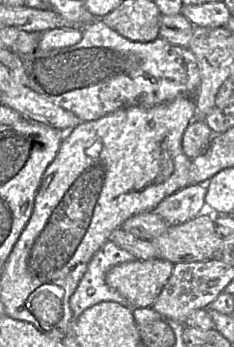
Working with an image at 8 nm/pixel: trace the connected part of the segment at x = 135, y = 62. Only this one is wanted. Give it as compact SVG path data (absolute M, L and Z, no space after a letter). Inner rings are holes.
M101 19L84 25L82 39L77 44L47 51L35 49L32 53L23 55L22 62L28 78L28 87L74 113L82 121L97 120L122 108L152 107L168 103L181 96L194 99L200 82L197 60L188 48L173 45L160 37L150 42L132 41L121 36Z

